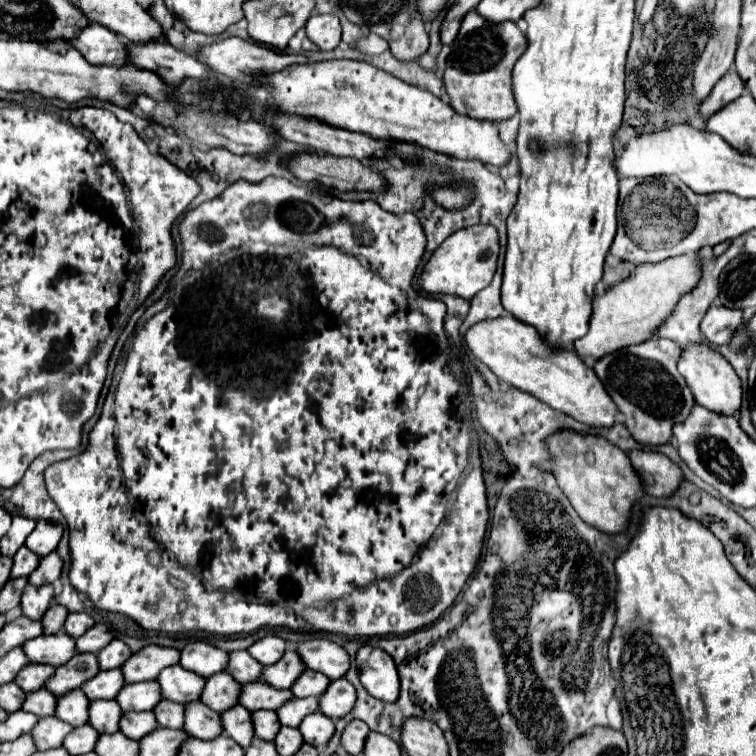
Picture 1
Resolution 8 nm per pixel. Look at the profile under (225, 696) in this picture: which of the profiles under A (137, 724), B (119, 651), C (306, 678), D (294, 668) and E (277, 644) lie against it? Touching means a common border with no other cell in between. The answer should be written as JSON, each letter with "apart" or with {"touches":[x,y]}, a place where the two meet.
{"A":"apart","B":"apart","C":"apart","D":"apart","E":"apart"}

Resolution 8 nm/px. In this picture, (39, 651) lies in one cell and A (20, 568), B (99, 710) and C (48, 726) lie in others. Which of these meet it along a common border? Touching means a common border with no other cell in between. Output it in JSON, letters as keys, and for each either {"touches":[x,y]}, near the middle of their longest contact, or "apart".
{"A":"apart","B":"apart","C":"apart"}

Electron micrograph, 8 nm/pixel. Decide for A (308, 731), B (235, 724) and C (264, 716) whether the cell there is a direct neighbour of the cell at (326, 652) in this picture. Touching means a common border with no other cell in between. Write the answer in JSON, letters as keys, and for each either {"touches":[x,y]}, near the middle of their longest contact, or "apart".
{"A":"apart","B":"apart","C":"apart"}

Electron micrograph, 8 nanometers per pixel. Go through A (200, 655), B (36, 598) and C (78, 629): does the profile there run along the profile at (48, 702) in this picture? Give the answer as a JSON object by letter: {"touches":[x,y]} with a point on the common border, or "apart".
{"A":"apart","B":"apart","C":"apart"}

